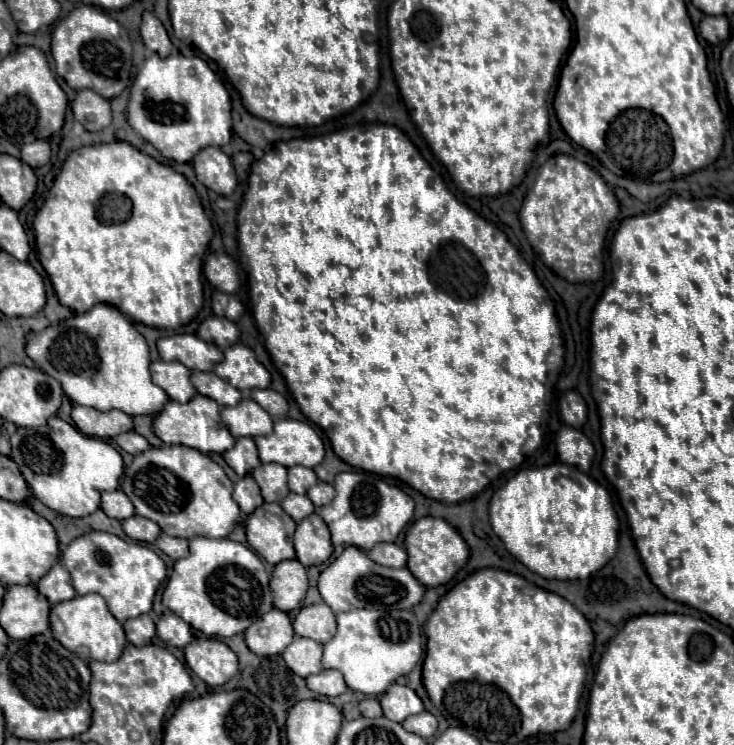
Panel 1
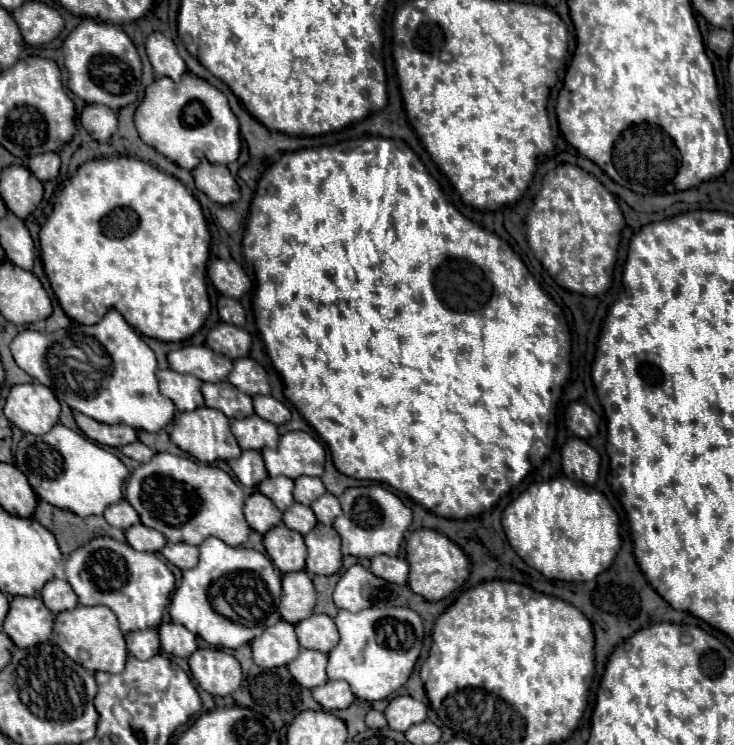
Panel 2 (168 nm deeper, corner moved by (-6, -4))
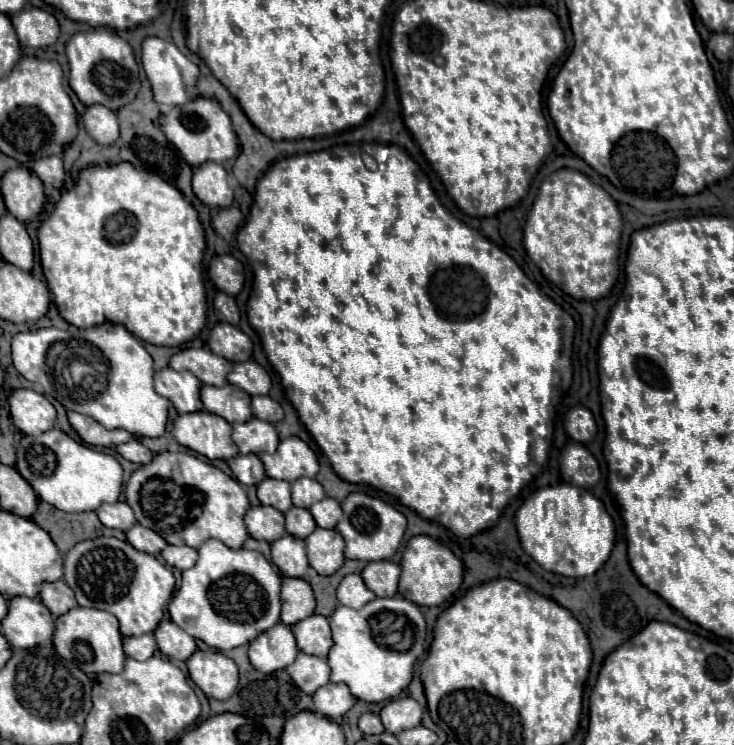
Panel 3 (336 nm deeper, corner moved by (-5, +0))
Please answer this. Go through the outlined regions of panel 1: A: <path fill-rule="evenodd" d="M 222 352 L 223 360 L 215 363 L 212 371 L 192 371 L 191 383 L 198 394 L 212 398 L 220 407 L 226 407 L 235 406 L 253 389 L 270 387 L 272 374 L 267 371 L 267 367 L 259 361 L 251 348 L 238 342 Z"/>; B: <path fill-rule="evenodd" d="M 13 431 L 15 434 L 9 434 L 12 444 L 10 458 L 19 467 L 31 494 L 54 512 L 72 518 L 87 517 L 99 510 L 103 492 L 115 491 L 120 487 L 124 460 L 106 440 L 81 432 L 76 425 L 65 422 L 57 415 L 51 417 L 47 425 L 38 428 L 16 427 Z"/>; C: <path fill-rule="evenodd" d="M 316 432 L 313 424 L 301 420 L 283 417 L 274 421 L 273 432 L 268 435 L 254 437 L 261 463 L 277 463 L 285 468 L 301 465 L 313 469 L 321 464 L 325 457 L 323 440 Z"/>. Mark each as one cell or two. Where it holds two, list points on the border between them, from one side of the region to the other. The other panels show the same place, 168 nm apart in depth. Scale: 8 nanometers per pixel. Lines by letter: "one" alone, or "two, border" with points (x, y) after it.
A: two, border (212, 371), (236, 387), (244, 395)
B: one
C: one

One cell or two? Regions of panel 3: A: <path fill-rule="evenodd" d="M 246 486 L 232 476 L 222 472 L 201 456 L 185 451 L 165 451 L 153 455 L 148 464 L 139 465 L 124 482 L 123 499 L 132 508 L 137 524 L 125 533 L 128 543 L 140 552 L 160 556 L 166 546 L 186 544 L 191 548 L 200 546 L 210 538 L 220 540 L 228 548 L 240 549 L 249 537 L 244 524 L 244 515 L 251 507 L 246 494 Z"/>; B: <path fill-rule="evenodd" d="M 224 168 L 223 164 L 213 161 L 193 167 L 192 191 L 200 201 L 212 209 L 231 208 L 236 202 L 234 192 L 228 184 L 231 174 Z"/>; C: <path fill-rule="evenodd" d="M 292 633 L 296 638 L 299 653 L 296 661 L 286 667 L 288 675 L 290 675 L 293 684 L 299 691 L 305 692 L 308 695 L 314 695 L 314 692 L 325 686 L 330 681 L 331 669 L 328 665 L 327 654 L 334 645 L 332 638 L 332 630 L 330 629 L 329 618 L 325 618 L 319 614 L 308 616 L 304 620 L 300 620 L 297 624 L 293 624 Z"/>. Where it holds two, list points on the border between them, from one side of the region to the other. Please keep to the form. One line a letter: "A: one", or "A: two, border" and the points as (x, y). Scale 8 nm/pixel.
A: two, border (137, 523), (139, 522), (145, 527), (153, 529), (168, 545)
B: one
C: two, border (299, 651), (313, 654), (326, 657)

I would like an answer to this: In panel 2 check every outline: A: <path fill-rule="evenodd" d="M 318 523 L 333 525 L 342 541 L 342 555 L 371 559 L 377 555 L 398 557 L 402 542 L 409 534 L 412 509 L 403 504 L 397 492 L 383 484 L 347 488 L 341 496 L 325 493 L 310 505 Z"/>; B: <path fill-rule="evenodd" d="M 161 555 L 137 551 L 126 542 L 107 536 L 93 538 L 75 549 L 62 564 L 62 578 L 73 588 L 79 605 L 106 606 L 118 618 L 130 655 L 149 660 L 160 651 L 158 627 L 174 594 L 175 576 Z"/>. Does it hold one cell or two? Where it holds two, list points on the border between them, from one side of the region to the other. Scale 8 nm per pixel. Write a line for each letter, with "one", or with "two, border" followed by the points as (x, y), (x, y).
A: two, border (338, 497), (341, 514), (333, 524)
B: two, border (157, 629), (134, 629), (124, 633)

